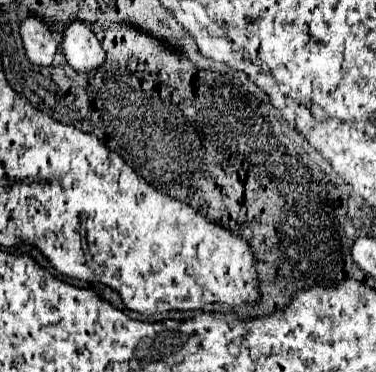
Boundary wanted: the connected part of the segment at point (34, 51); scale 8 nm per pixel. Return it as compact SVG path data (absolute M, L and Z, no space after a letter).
M26 17L20 25L20 37L30 63L40 67L52 67L58 51L58 41L42 19Z

